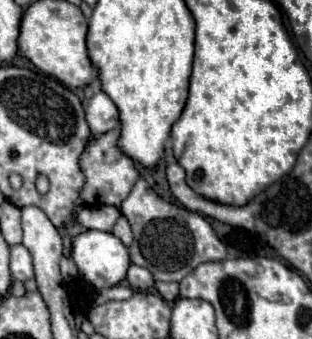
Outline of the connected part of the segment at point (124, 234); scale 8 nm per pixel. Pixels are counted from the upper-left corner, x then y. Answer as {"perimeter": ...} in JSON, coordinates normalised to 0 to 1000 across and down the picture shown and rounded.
{"perimeter":[[[385,637],[385,643],[378,643],[378,655],[372,655],[372,667],[365,667],[359,690],[365,690],[372,702],[385,702],[385,708],[391,708],[404,726],[417,726],[417,714],[429,708],[429,702],[423,702],[417,661],[410,661],[410,649],[404,649],[397,637]]]}

